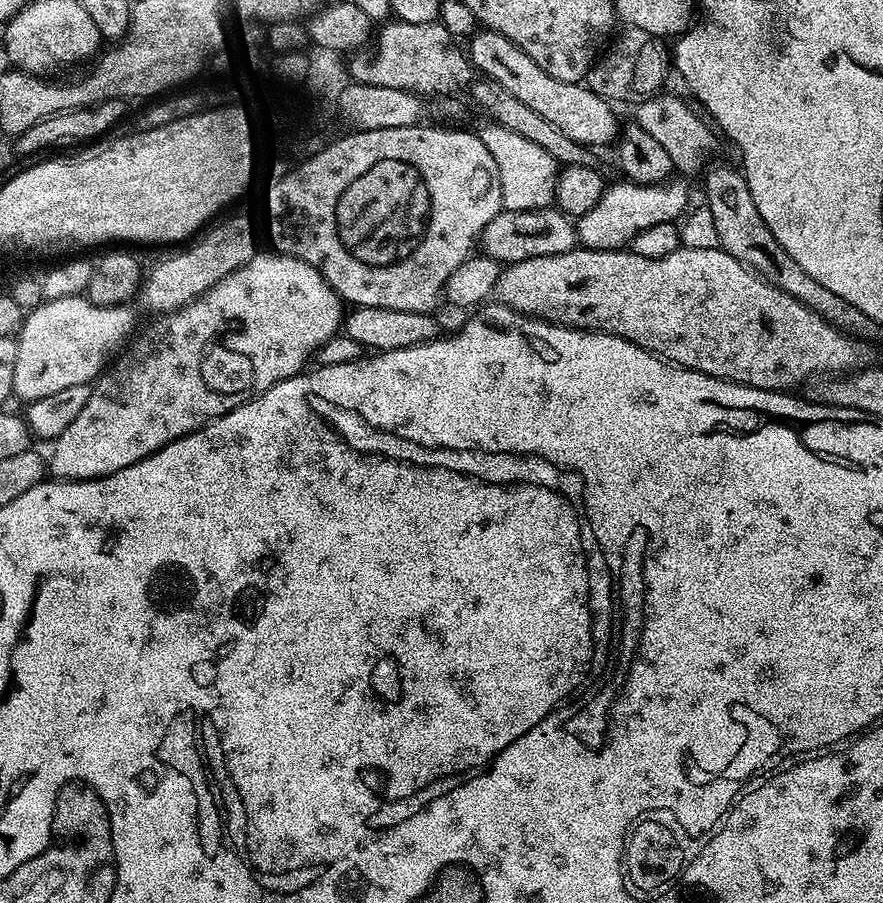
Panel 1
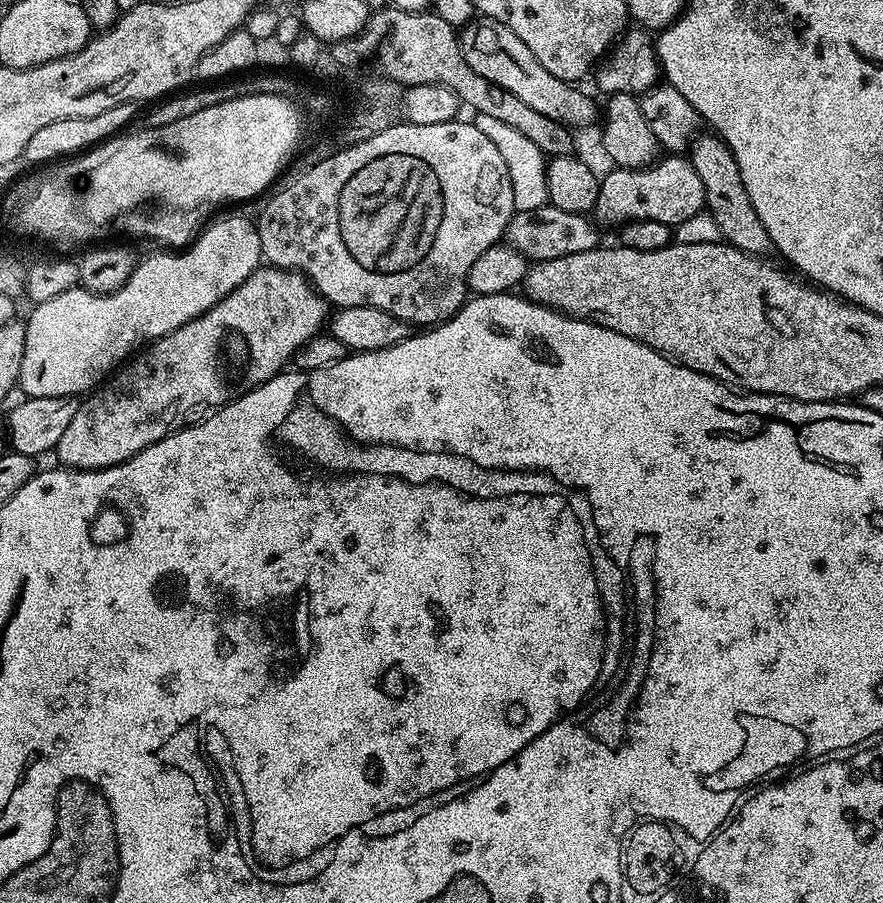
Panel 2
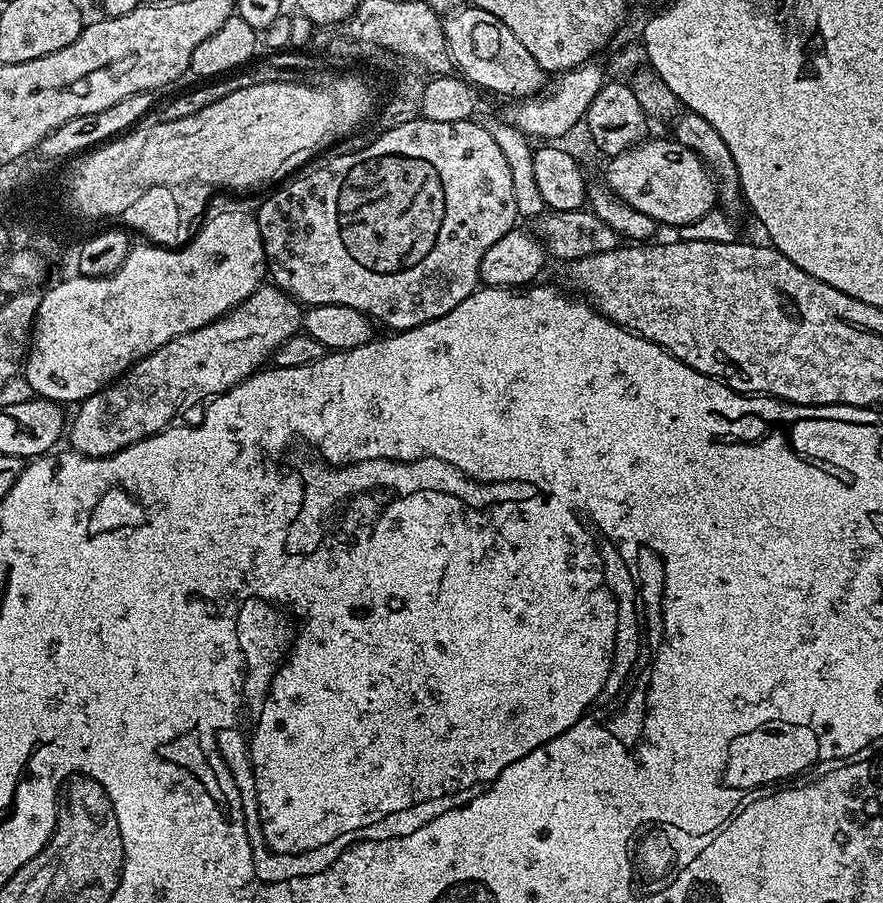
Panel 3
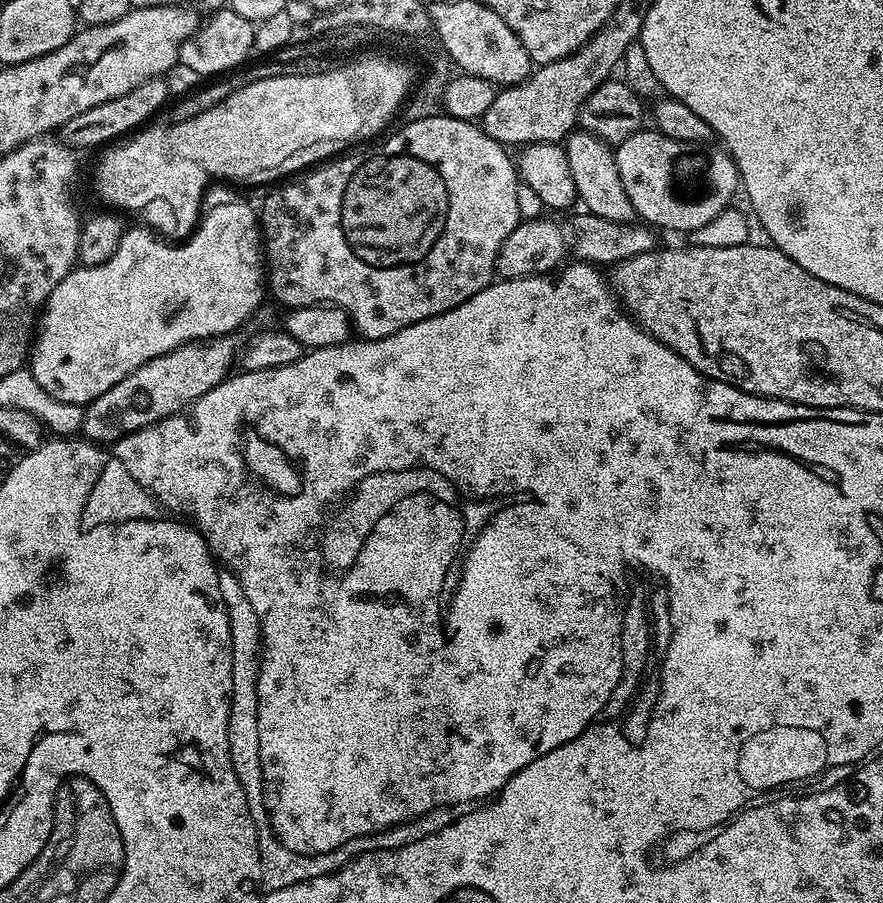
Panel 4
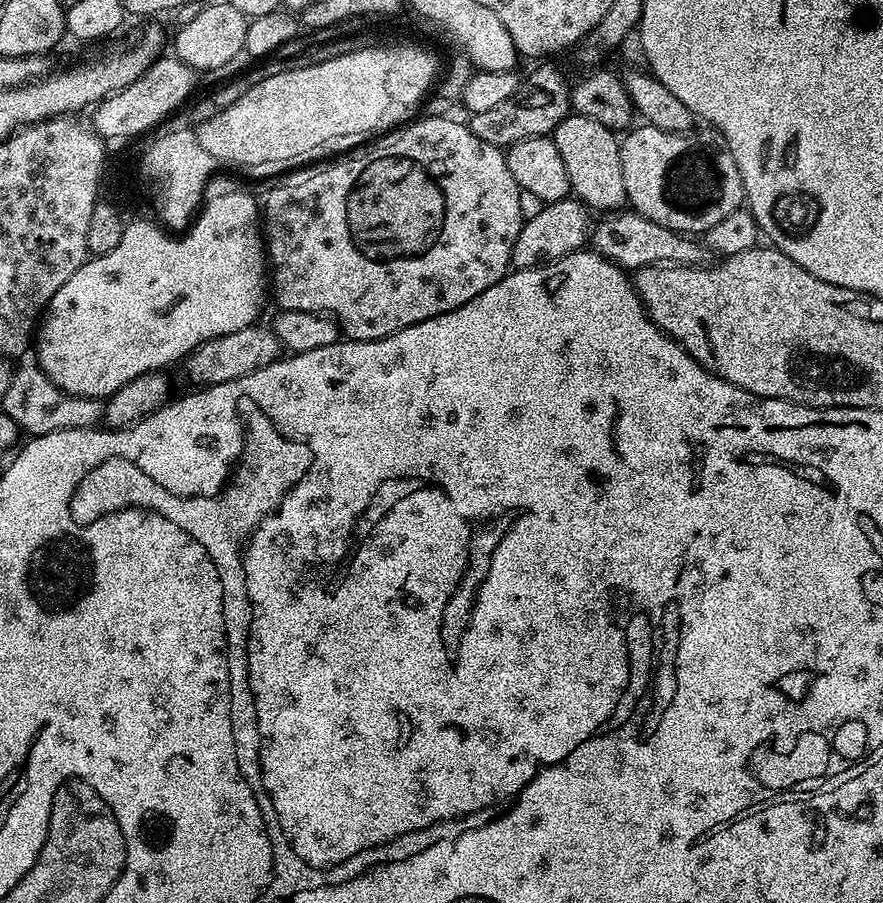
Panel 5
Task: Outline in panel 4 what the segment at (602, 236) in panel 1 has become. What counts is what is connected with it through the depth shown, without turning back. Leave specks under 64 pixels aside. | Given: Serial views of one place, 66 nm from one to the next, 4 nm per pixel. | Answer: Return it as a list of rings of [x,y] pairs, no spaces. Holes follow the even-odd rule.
[[[641,130],[635,132],[630,138],[626,138],[622,143],[615,145],[614,151],[616,153],[616,165],[618,166],[618,178],[622,182],[622,186],[626,186],[626,194],[630,197],[630,202],[634,206],[637,217],[643,223],[651,226],[653,229],[661,230],[665,228],[668,232],[683,232],[683,234],[689,234],[690,232],[697,230],[700,226],[705,226],[708,222],[713,221],[718,217],[718,214],[722,214],[733,203],[736,192],[738,196],[738,189],[741,187],[740,175],[736,169],[736,163],[732,161],[731,156],[724,151],[723,147],[715,146],[711,148],[711,143],[705,142],[703,144],[695,144],[694,142],[686,142],[685,140],[675,140],[669,136],[664,136],[662,133],[655,130]]]

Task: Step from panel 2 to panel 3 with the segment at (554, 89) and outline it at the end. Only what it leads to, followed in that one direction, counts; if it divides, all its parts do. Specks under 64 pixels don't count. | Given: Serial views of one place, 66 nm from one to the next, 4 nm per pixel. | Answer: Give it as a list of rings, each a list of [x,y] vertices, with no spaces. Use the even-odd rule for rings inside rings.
[[[465,6],[458,12],[444,20],[444,33],[448,43],[448,55],[455,71],[459,73],[469,84],[482,90],[485,88],[488,92],[497,92],[500,96],[512,96],[508,98],[527,98],[539,93],[546,84],[546,73],[538,62],[534,62],[534,57],[530,55],[530,50],[514,38],[514,34],[494,14],[486,14],[486,10]]]

